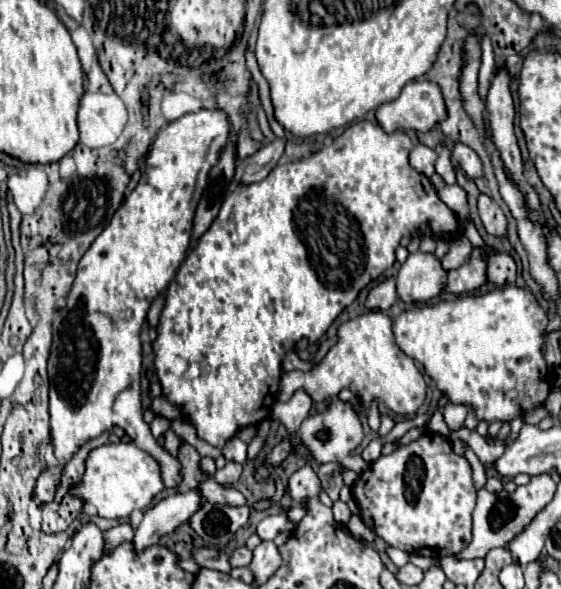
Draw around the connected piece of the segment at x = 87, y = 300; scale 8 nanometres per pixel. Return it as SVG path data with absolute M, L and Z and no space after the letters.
M199 110L169 122L145 156L141 182L81 258L67 304L53 320L49 412L57 464L37 478L37 500L51 502L63 468L75 452L85 442L121 424L125 424L129 436L135 436L135 444L161 464L165 488L175 490L181 484L181 462L155 442L143 420L141 324L151 302L175 278L177 268L187 256L197 200L207 184L209 170L219 162L229 142L229 134L231 120L225 110Z

